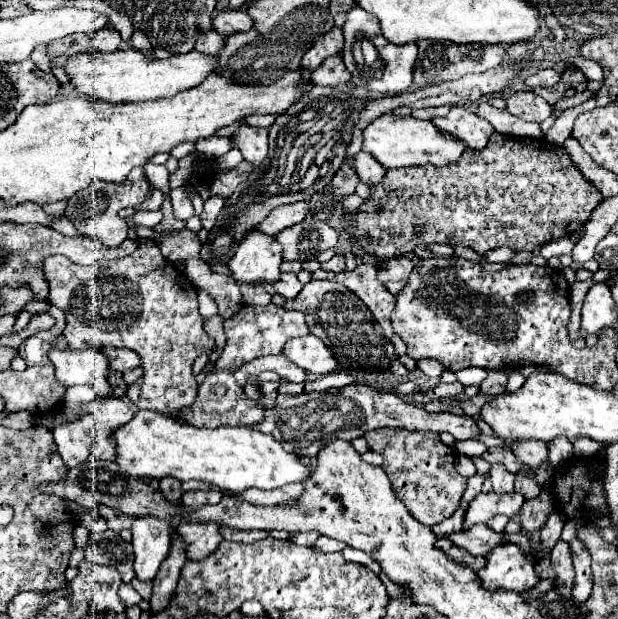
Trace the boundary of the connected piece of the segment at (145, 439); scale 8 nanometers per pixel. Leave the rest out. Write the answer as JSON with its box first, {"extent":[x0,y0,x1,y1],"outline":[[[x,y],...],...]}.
{"extent":[117,410,313,494],"outline":[[[139,410],[131,422],[117,428],[117,464],[133,478],[173,476],[181,482],[203,480],[213,488],[241,494],[249,488],[273,490],[291,482],[305,482],[313,468],[301,462],[295,452],[283,450],[269,434],[253,428],[195,428],[153,410]]]}

